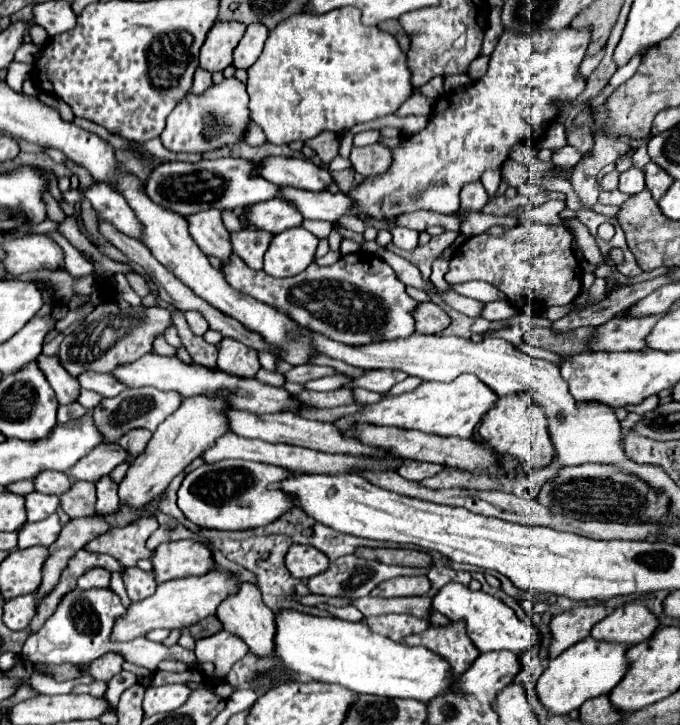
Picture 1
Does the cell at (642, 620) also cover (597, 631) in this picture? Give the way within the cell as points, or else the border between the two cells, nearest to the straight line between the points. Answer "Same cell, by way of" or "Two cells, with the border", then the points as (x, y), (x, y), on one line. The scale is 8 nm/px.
Same cell, by way of (620, 620)

